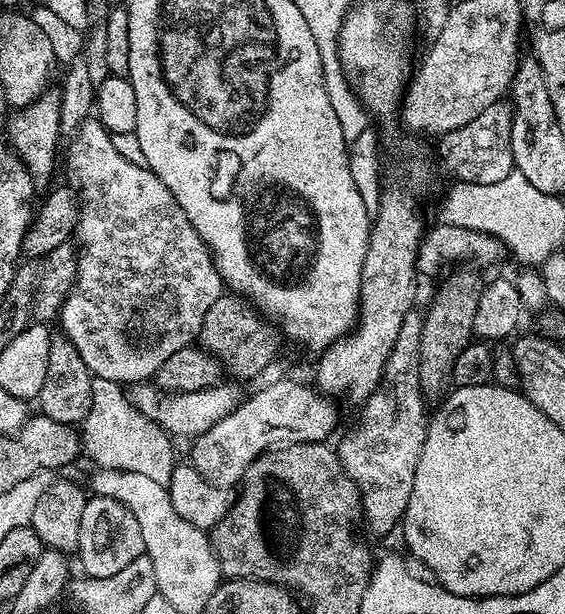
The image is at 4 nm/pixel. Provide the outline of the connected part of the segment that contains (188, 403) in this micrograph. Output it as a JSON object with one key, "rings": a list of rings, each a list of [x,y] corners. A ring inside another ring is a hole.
{"rings":[[[136,381],[129,386],[128,394],[131,405],[141,415],[154,420],[160,427],[168,432],[170,437],[179,439],[187,437],[193,439],[199,437],[208,427],[220,423],[224,415],[228,415],[243,400],[244,393],[237,389],[239,386],[219,383],[202,391],[188,391],[187,393],[163,393],[157,384],[150,381]]]}

